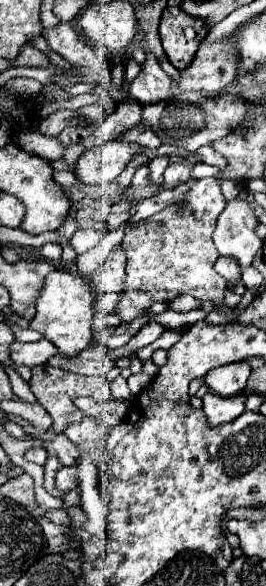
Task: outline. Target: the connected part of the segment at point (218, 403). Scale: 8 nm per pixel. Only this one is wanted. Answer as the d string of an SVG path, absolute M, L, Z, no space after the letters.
M207 393L203 397L203 411L207 415L209 425L217 427L217 425L229 423L235 417L239 417L245 411L245 399L247 399L247 396L243 393L227 397L227 399L223 399L215 393Z

